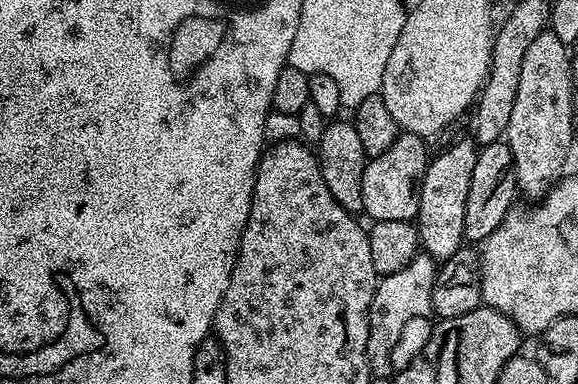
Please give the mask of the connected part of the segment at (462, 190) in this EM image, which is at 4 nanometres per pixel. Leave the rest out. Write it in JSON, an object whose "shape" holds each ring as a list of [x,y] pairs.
{"shape":[[[469,137],[451,144],[447,150],[431,157],[418,187],[418,241],[421,249],[439,263],[447,262],[464,246],[464,208],[468,204],[468,187],[472,185],[472,171],[476,169],[478,150]]]}

